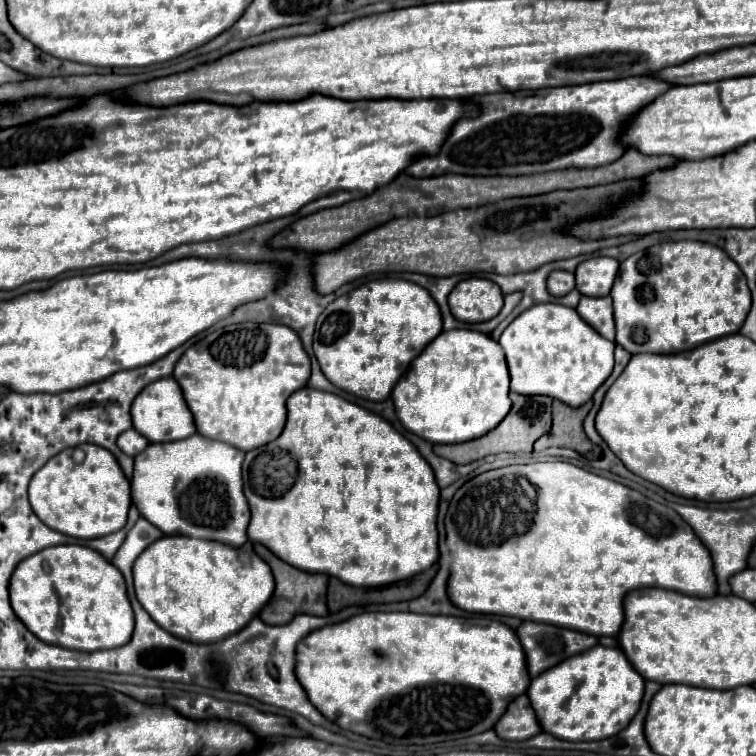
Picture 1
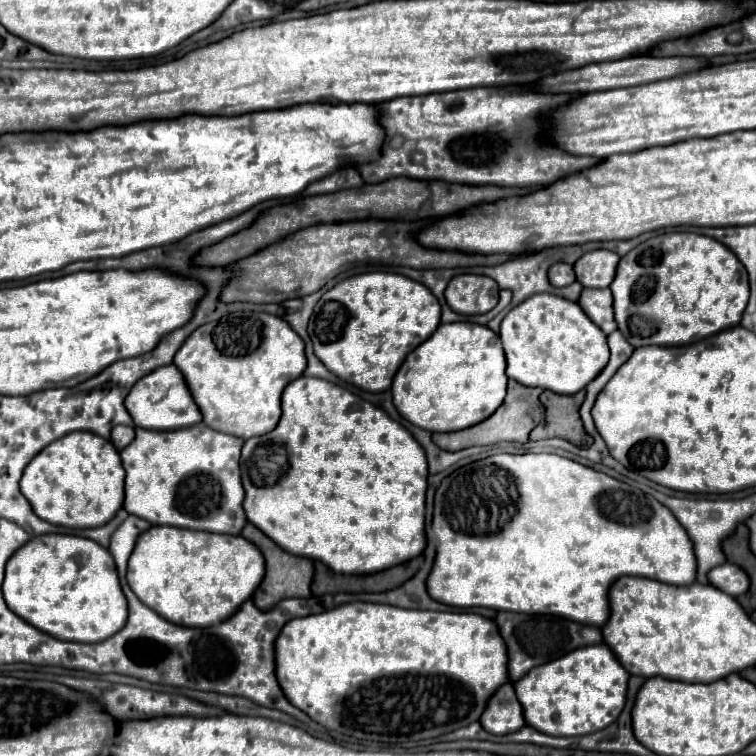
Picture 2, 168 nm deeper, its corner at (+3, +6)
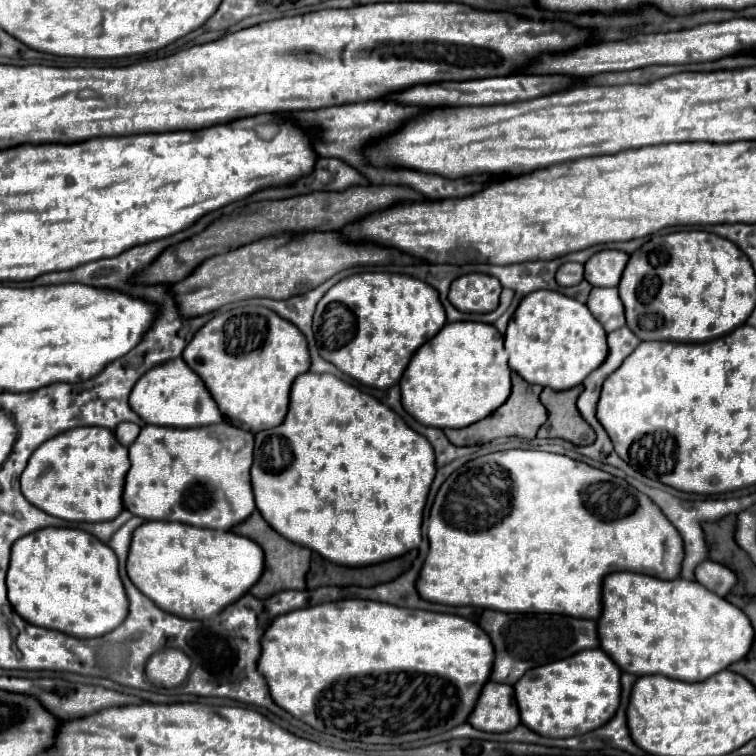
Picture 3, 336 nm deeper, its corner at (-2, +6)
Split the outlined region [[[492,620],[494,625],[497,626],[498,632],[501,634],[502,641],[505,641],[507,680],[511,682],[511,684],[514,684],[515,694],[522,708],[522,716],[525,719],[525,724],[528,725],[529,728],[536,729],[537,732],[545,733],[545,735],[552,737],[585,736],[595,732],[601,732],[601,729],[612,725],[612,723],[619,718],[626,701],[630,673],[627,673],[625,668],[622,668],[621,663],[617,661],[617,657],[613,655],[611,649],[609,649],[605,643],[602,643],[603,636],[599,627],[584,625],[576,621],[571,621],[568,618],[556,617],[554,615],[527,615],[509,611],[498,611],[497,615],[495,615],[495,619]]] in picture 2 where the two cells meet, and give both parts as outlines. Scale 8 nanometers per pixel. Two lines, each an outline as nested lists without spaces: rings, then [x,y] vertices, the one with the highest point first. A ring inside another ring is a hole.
[[[498,611],[492,619],[506,645],[506,674],[508,682],[515,684],[537,665],[564,657],[575,649],[602,643],[601,629],[584,625],[568,618],[554,615],[527,615],[509,611]]]
[[[600,643],[533,667],[514,684],[514,689],[529,728],[552,737],[574,737],[601,732],[619,718],[629,679],[630,673],[622,668],[611,649]]]

